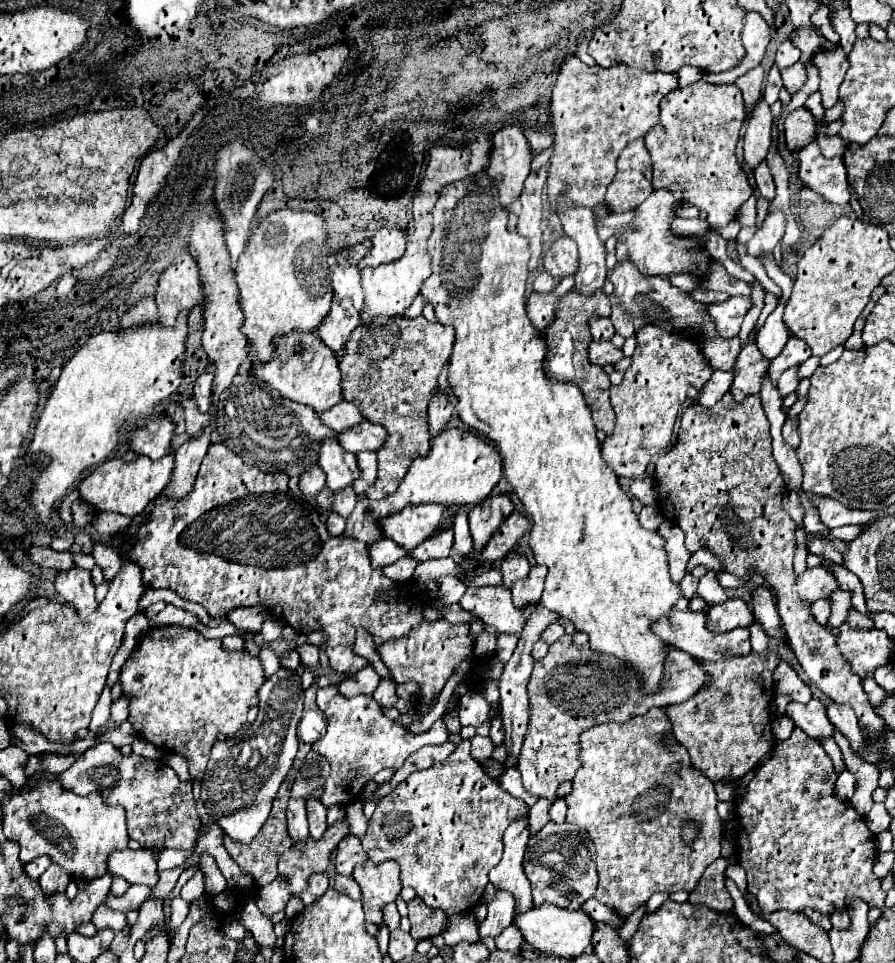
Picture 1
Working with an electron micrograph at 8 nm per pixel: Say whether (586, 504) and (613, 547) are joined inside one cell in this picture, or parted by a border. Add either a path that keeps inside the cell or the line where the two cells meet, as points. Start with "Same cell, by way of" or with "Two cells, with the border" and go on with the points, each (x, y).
Same cell, by way of (601, 527)

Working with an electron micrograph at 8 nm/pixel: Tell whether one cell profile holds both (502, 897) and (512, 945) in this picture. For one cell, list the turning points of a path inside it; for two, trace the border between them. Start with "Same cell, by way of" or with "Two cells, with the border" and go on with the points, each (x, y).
Two cells, with the border (494, 938), (499, 937), (500, 933), (503, 933), (504, 929), (507, 929), (514, 922)

